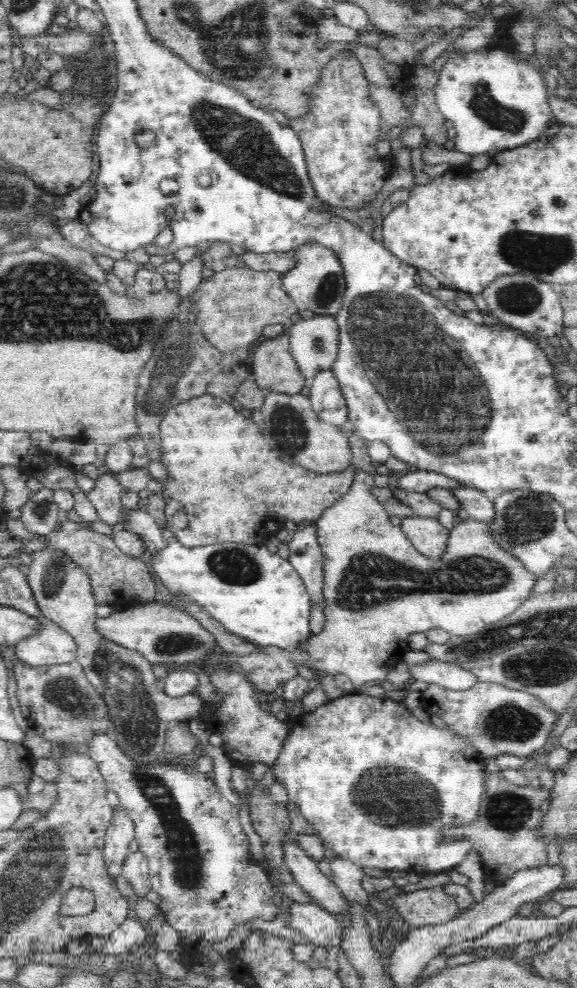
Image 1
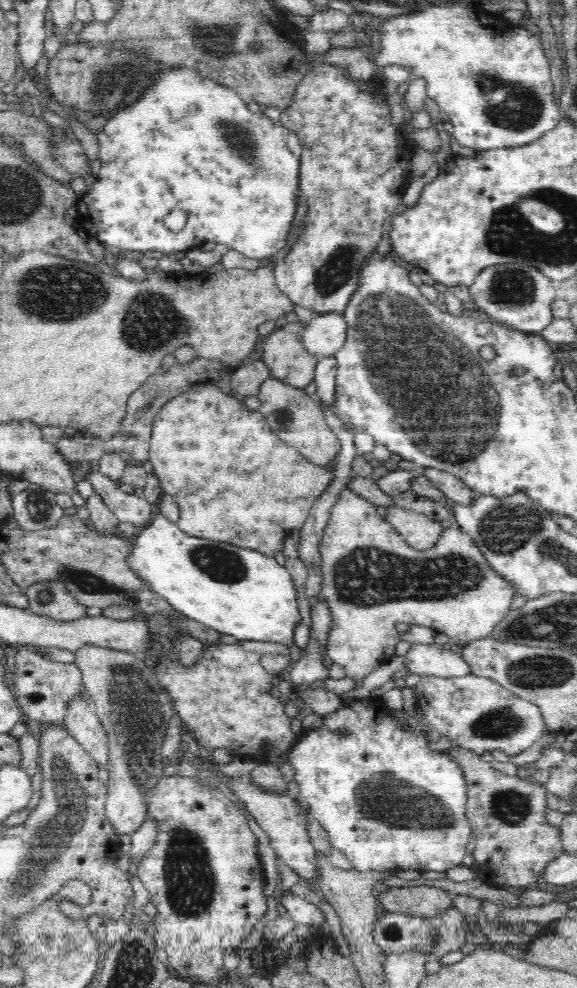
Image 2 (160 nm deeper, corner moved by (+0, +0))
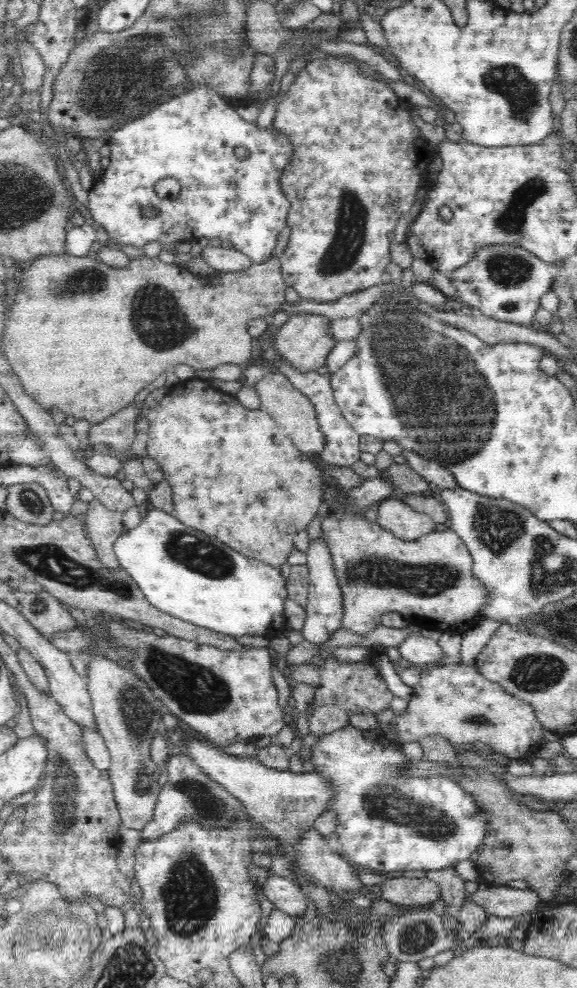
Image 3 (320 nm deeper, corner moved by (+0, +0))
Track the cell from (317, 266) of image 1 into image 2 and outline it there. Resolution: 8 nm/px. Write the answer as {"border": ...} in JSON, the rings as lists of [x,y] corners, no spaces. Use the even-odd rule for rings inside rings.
{"border":[[[316,64],[316,68],[312,68],[312,71],[308,72],[308,75],[304,76],[304,79],[297,84],[292,106],[283,110],[279,119],[279,123],[294,131],[302,143],[300,192],[306,196],[308,211],[303,220],[304,230],[302,230],[300,236],[296,238],[296,242],[291,246],[286,256],[274,264],[275,281],[277,282],[278,288],[286,296],[290,297],[293,303],[305,309],[309,309],[314,315],[320,313],[344,312],[347,308],[350,298],[354,296],[357,285],[360,284],[360,278],[358,277],[360,275],[361,266],[364,265],[364,260],[368,258],[370,252],[376,252],[376,246],[380,244],[383,238],[386,238],[384,222],[395,215],[395,212],[400,207],[400,202],[402,202],[404,191],[411,182],[408,176],[408,161],[413,154],[415,146],[402,146],[398,144],[398,131],[400,127],[394,128],[394,126],[392,126],[392,112],[390,112],[387,98],[384,95],[375,97],[372,94],[366,94],[366,92],[361,90],[348,76],[344,76],[344,72],[344,69],[330,64]]]}

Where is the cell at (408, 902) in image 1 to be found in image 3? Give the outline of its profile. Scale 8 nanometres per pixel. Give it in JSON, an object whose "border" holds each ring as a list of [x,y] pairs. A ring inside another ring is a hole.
{"border":[[[388,877],[380,886],[380,898],[400,907],[424,907],[441,898],[440,885],[428,877]]]}

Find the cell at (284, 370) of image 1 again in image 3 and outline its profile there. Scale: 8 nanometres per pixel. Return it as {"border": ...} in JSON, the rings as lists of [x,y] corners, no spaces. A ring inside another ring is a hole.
{"border":[[[318,314],[292,315],[280,328],[277,328],[275,348],[278,350],[280,357],[286,359],[298,371],[316,371],[326,363],[330,350],[337,343],[336,339],[332,338],[332,335],[326,331],[330,324],[332,324],[332,319]]]}

